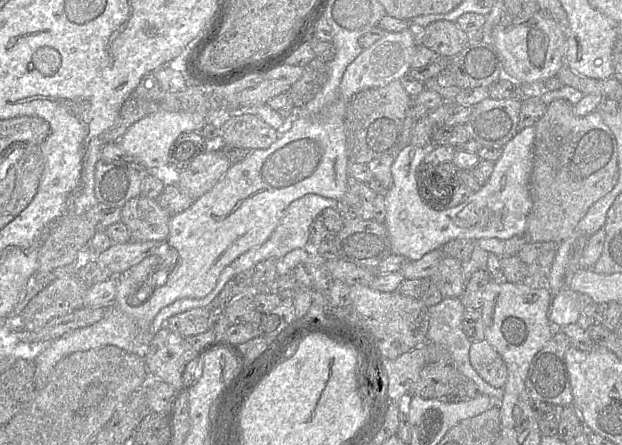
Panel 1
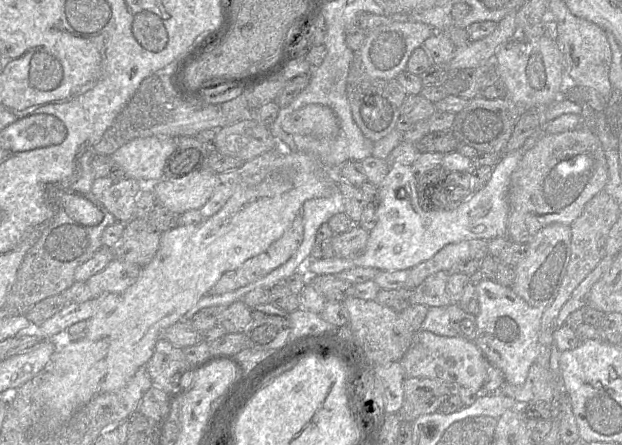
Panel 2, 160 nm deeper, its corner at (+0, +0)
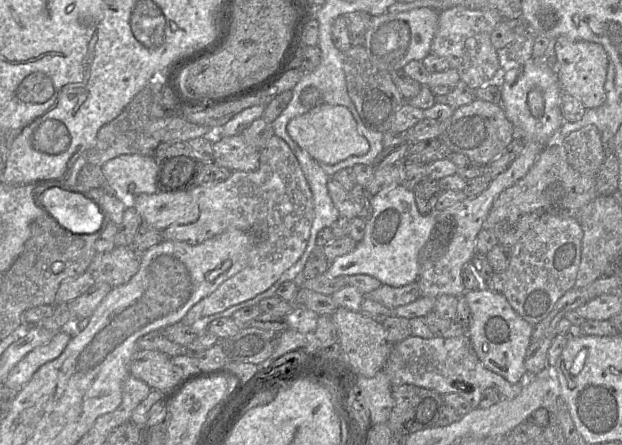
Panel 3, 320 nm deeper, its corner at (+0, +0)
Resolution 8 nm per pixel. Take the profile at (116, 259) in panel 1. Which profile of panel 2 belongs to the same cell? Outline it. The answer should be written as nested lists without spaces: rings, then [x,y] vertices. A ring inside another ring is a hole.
[[[112,259],[102,271],[85,282],[95,297],[107,293],[122,293],[136,281],[141,268],[134,263]]]

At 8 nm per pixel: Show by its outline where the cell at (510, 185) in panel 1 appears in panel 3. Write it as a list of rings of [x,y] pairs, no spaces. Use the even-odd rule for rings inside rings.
[[[402,185],[384,189],[371,197],[371,216],[366,221],[363,239],[353,251],[335,258],[329,264],[325,276],[336,278],[365,274],[392,287],[416,282],[420,272],[419,254],[430,239],[435,223],[434,213],[419,213],[413,191]]]

